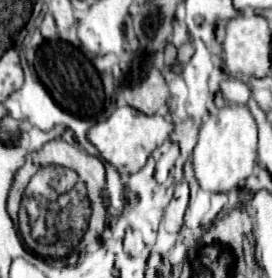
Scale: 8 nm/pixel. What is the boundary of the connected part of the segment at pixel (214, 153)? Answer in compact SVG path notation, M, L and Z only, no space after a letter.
M228 106L212 114L200 128L200 138L194 148L194 172L202 190L230 192L252 174L256 166L256 122L246 106Z

